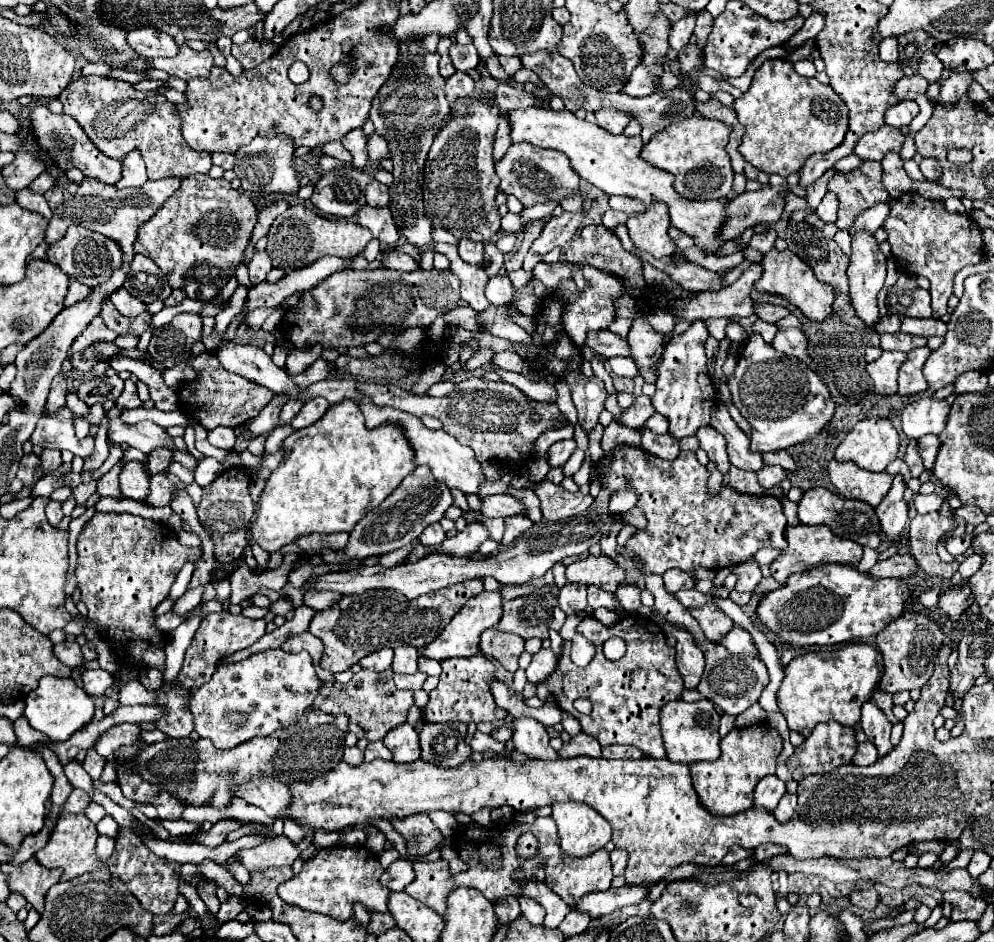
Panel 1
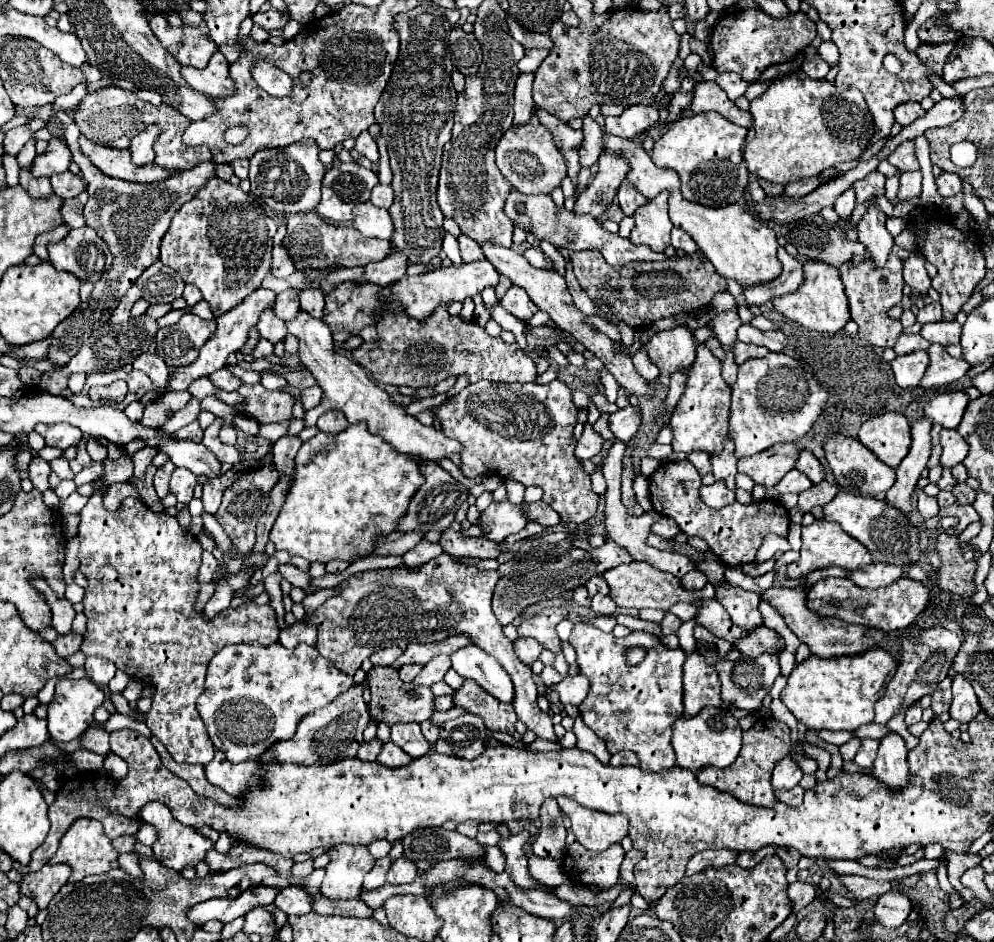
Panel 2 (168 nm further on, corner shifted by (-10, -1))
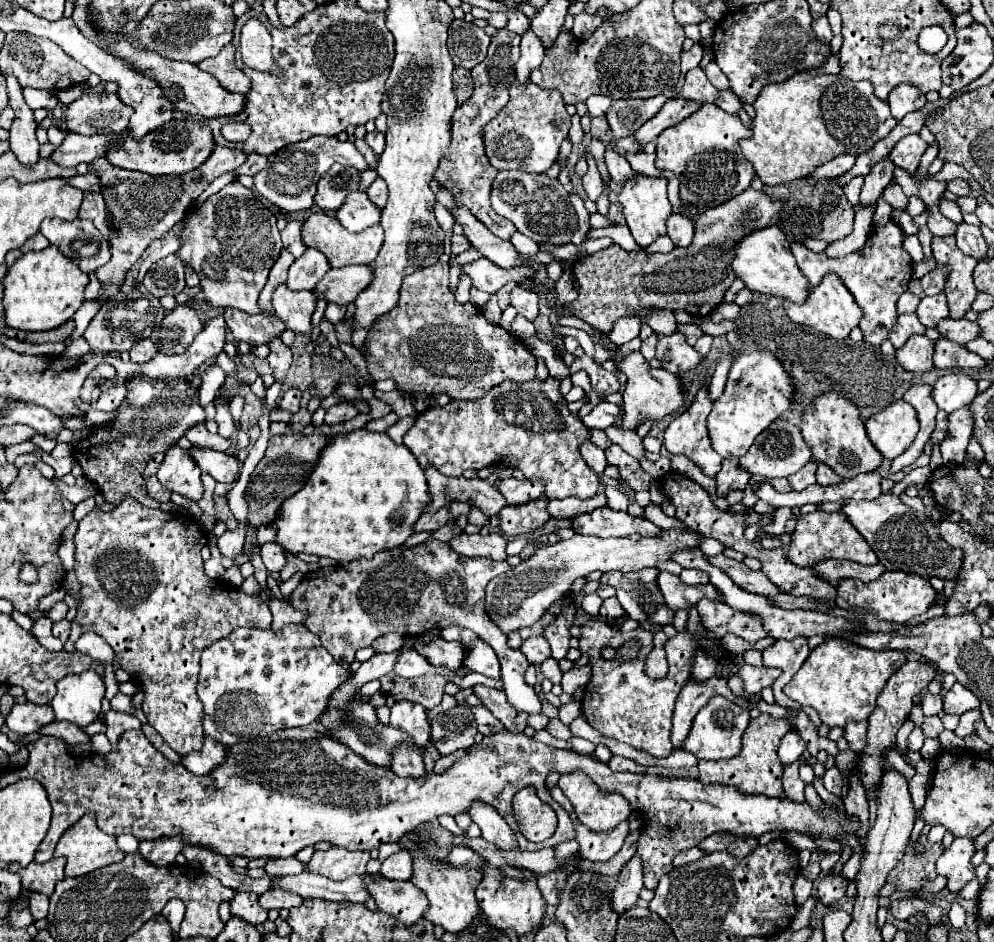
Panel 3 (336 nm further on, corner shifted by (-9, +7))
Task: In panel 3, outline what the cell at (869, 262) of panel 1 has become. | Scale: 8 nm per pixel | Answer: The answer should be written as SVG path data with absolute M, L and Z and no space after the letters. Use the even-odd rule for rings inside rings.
M884 158L868 172L868 176L864 178L862 194L860 194L860 208L868 208L878 202L878 198L882 196L882 190L892 180L892 170L894 170L894 162L890 158Z

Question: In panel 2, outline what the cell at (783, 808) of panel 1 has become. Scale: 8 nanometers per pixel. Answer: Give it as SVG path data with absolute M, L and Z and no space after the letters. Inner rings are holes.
M795 786L791 790L777 790L775 796L777 796L779 802L785 802L787 806L801 806L801 802L803 802L803 788Z

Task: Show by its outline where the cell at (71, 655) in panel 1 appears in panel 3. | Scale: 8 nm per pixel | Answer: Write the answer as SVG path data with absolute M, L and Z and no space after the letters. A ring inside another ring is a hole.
M60 620L60 622L54 622L52 634L54 634L56 638L60 638L62 642L66 642L66 640L68 640L68 636L70 636L70 622L68 622L68 620Z

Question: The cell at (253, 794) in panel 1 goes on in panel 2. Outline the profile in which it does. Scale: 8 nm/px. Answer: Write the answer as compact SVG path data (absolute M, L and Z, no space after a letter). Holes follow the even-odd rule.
M219 750L215 752L215 758L205 766L205 778L231 796L239 796L243 790L255 790L255 786L261 782L257 762L233 764Z

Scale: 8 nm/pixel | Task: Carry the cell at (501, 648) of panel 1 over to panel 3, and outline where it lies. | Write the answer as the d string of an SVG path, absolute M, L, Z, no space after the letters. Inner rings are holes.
M530 636L522 642L524 656L528 658L530 664L540 664L542 660L546 660L550 656L550 644L542 638L542 636Z

